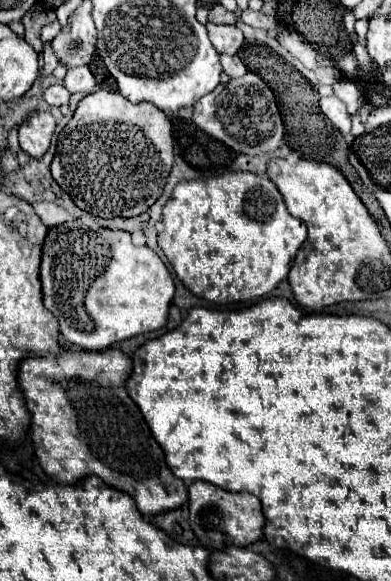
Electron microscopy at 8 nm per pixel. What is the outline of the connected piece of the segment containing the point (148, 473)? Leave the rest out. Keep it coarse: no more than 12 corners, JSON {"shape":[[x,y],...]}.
{"shape":[[118,349],[28,355],[28,437],[58,483],[188,501]]}

